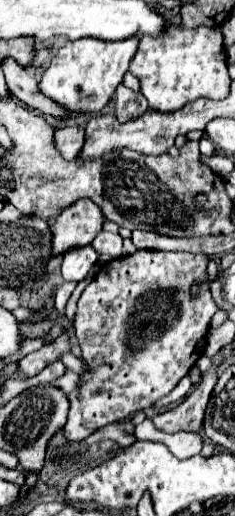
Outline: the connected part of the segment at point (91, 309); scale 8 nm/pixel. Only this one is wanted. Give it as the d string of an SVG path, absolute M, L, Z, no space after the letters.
M151 249L123 255L97 271L95 279L85 287L77 301L77 317L73 323L89 375L83 375L81 387L69 393L71 409L63 429L67 441L81 441L113 421L123 421L133 413L151 407L157 399L171 393L187 375L203 355L209 319L217 311L209 289L205 289L197 301L189 297L189 285L193 281L205 281L205 277L207 257L203 253L163 253Z

